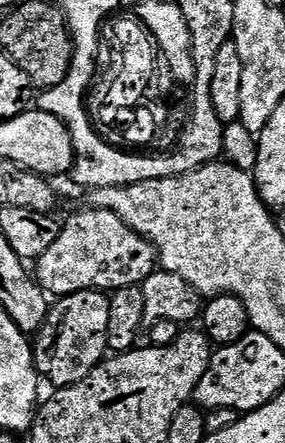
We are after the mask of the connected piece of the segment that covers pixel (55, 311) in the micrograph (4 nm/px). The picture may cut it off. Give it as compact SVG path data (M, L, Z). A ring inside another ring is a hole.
M87 288L85 292L72 292L69 296L60 296L49 307L46 322L34 336L34 355L36 357L36 370L45 381L48 380L57 389L69 388L86 378L100 365L108 352L108 339L106 338L106 325L110 322L110 302L103 291Z

